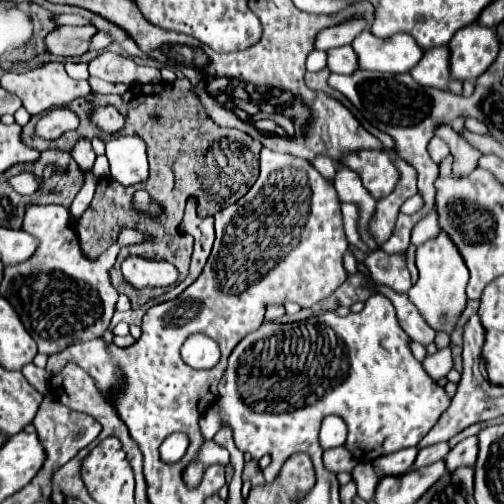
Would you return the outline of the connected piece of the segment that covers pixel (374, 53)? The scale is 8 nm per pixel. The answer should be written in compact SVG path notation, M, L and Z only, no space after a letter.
M368 30L360 32L354 38L352 48L358 56L360 70L390 72L390 74L410 72L424 54L414 42L414 38L410 38L410 34L374 38Z

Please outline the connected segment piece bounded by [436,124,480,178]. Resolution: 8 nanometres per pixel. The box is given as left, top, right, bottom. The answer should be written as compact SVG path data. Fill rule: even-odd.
M440 124L440 128L436 128L436 136L442 136L448 142L448 146L450 146L450 152L452 152L452 158L454 158L452 164L456 164L454 176L456 174L460 178L468 176L476 168L480 152L476 148L472 148L468 142L464 142L462 138L458 138L458 134L452 130L450 124L448 126Z

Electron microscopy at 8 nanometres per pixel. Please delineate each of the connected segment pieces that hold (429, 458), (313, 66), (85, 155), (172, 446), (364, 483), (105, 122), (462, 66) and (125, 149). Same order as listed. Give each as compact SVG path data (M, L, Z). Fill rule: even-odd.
M442 442L442 444L434 444L434 446L428 446L428 448L422 448L412 464L412 470L418 470L422 466L428 466L440 458L444 458L448 454L448 442Z
M312 50L308 54L308 62L306 62L306 68L310 72L318 72L322 68L326 68L326 52L320 52L320 50Z
M78 140L76 146L72 148L72 158L78 162L78 166L82 170L86 170L86 166L94 166L94 160L96 160L96 154L90 146L90 140Z
M172 434L162 442L160 458L166 462L176 462L184 456L186 448L188 448L188 438L184 434Z
M358 462L352 470L352 480L358 486L358 496L364 498L366 502L370 502L374 498L376 486L380 482L380 476L374 472L374 468L366 462Z
M96 106L96 108L92 108L90 120L102 132L106 128L110 128L110 132L106 132L106 134L116 134L124 128L124 116L114 106Z
M470 24L448 44L450 50L450 76L454 80L476 80L494 62L500 50L500 42L494 28Z
M118 136L106 144L106 156L110 162L110 176L122 184L132 186L144 182L148 176L148 160L142 138Z

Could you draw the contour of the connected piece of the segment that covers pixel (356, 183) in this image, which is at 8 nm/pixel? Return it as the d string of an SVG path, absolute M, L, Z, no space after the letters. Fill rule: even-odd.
M340 166L338 174L336 174L334 188L336 188L338 198L342 202L350 202L350 204L356 204L360 208L358 234L369 248L377 248L378 245L368 231L370 218L375 212L375 199L362 188L360 176L354 170L350 170L346 166Z

